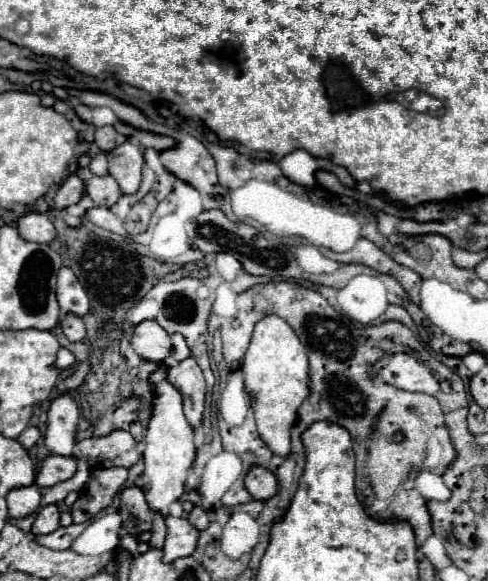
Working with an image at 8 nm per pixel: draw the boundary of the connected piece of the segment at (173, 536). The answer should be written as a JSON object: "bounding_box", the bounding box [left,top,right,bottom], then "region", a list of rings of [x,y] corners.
{"bounding_box":[164,517,200,563],"region":[[[166,517],[166,543],[164,543],[164,561],[174,563],[180,557],[188,557],[196,551],[196,541],[200,531],[188,519]]]}

